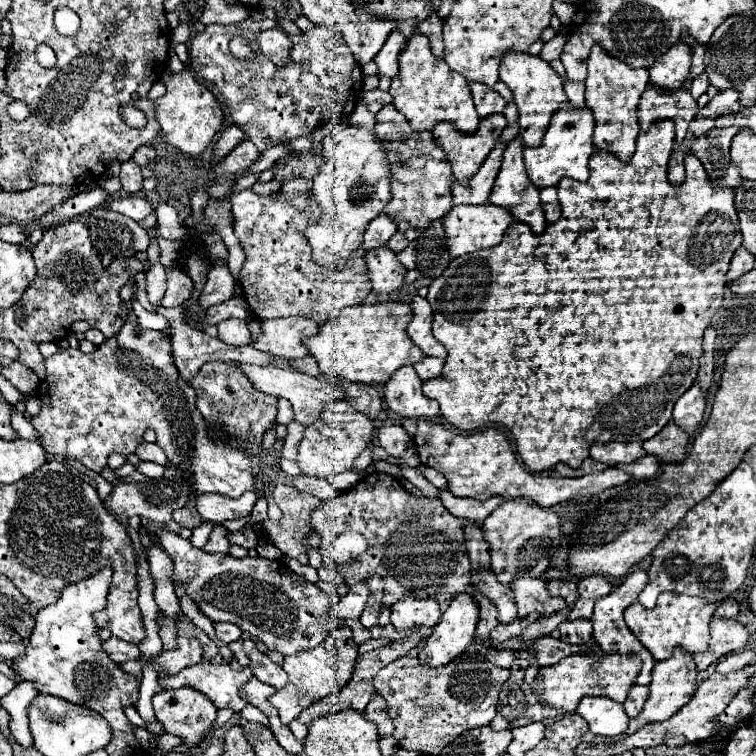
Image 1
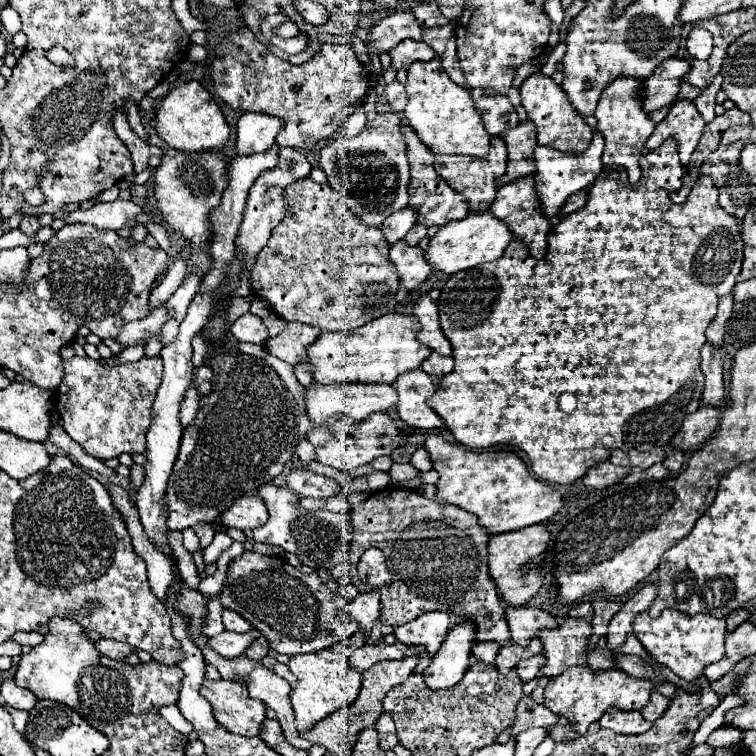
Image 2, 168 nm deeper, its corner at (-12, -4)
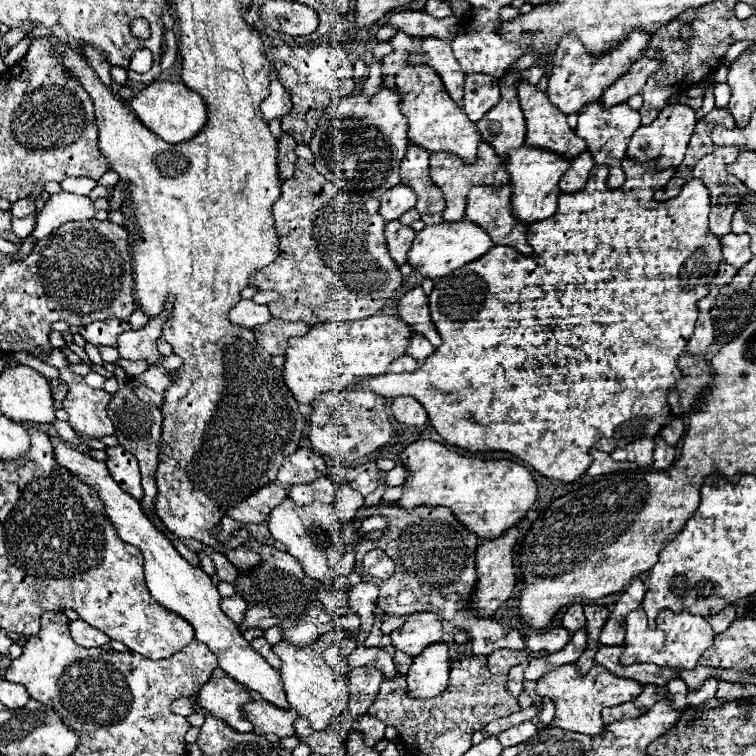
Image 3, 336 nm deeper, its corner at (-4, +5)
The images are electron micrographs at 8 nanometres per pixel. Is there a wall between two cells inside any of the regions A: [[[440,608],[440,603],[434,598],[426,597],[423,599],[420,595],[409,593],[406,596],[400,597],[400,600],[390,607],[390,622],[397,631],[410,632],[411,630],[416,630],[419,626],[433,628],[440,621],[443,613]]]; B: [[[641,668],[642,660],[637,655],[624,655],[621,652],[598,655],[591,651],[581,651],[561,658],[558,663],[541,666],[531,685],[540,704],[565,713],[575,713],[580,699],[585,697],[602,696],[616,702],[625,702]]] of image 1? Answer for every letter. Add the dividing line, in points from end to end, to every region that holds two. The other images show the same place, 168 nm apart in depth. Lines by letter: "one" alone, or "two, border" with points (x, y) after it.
A: one
B: one

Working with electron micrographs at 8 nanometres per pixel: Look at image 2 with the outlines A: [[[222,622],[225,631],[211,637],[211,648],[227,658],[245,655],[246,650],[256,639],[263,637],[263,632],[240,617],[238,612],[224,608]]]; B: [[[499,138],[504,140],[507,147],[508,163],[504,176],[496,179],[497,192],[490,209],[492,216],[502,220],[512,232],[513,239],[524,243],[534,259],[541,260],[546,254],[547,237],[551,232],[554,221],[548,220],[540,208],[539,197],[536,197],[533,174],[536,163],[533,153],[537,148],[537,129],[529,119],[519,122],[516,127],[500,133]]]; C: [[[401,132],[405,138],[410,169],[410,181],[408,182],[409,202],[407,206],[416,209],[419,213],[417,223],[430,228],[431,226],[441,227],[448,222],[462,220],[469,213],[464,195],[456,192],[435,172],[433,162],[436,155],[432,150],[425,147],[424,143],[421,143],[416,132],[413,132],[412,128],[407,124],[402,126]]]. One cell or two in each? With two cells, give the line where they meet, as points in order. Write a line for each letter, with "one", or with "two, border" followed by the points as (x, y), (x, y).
A: two, border (253, 627), (243, 632), (225, 631)
B: two, border (532, 176), (520, 176), (497, 187)
C: one

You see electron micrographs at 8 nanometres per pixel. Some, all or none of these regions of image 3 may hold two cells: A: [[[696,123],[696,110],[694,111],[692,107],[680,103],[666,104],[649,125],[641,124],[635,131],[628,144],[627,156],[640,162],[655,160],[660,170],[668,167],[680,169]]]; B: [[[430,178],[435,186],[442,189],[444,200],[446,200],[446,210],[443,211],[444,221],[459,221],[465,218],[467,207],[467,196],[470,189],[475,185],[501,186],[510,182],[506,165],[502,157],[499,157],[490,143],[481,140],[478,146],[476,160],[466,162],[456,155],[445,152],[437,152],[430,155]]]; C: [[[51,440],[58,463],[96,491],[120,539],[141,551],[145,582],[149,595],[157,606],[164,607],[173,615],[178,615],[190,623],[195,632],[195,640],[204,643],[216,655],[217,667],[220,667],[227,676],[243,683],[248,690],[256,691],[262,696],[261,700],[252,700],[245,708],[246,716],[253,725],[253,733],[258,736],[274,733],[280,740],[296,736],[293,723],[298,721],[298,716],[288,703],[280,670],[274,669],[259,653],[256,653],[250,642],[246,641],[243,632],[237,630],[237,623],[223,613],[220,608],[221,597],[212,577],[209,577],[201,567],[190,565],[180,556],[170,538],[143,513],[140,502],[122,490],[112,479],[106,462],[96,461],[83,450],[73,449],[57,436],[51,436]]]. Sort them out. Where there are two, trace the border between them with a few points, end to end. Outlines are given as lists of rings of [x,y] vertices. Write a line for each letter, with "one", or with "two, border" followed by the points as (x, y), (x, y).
A: one
B: one
C: two, border (261, 700), (281, 708), (289, 708)

